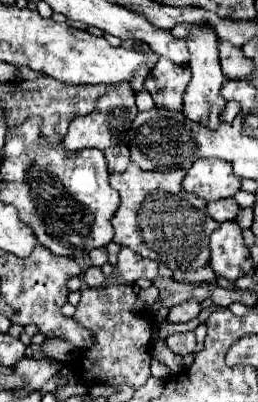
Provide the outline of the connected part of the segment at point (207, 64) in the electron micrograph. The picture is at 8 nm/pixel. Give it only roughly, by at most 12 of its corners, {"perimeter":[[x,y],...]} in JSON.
{"perimeter":[[193,28],[187,38],[191,82],[183,114],[211,130],[225,106],[217,36]]}

